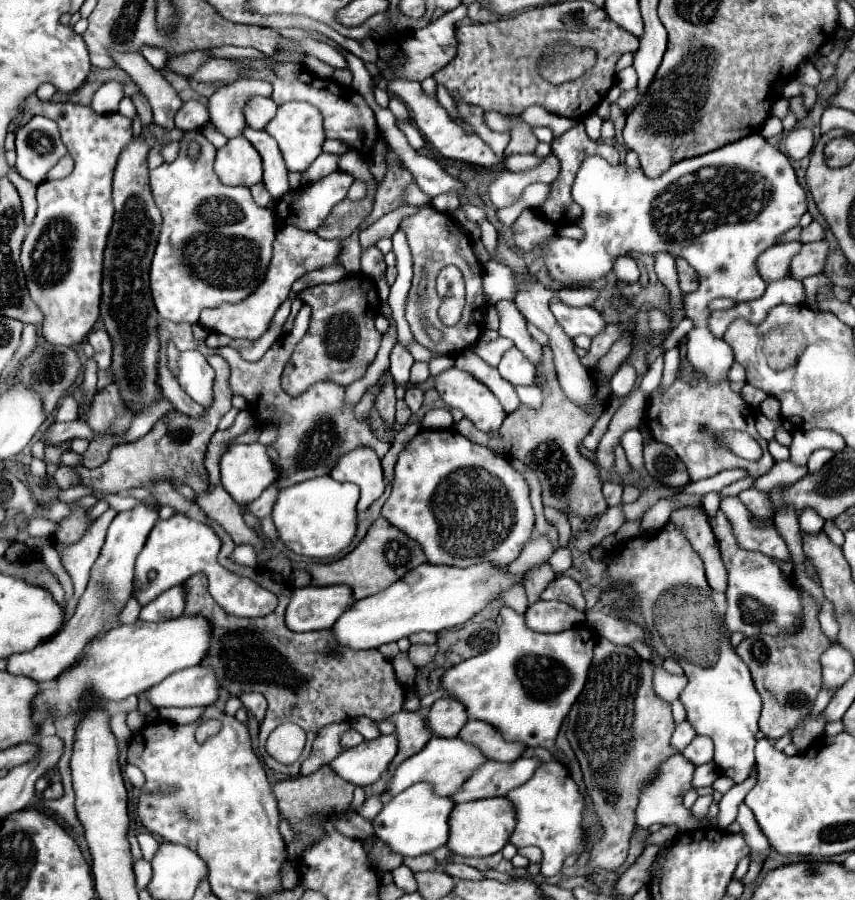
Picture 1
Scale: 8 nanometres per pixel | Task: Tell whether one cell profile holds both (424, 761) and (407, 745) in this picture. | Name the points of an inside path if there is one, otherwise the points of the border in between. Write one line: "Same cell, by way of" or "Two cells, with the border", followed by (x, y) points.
Two cells, with the border (388, 775), (393, 774), (400, 763), (419, 753), (433, 736)

